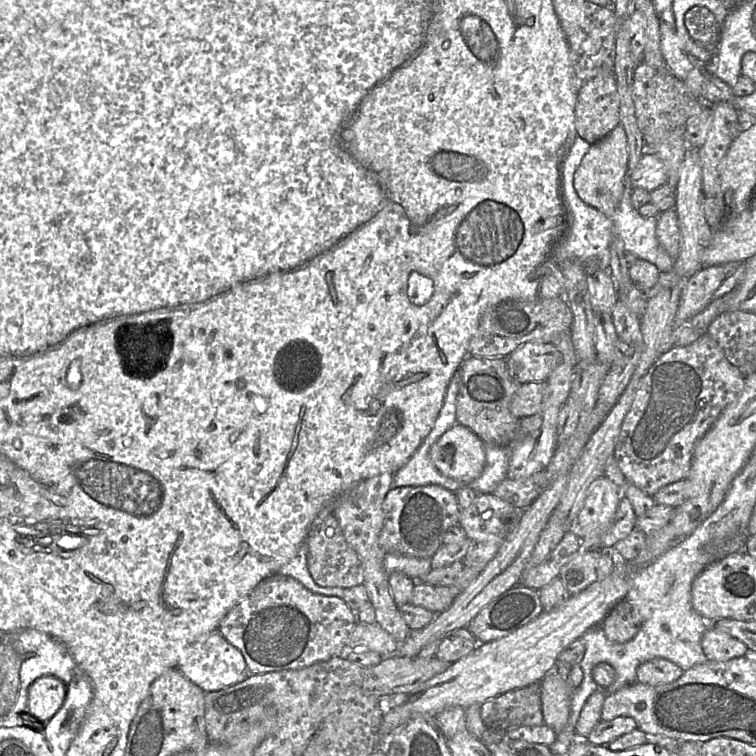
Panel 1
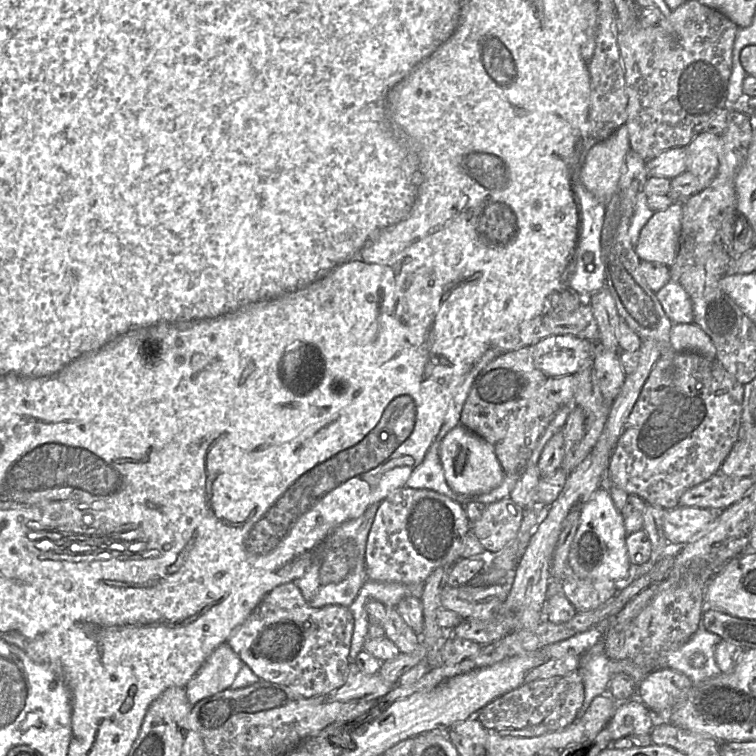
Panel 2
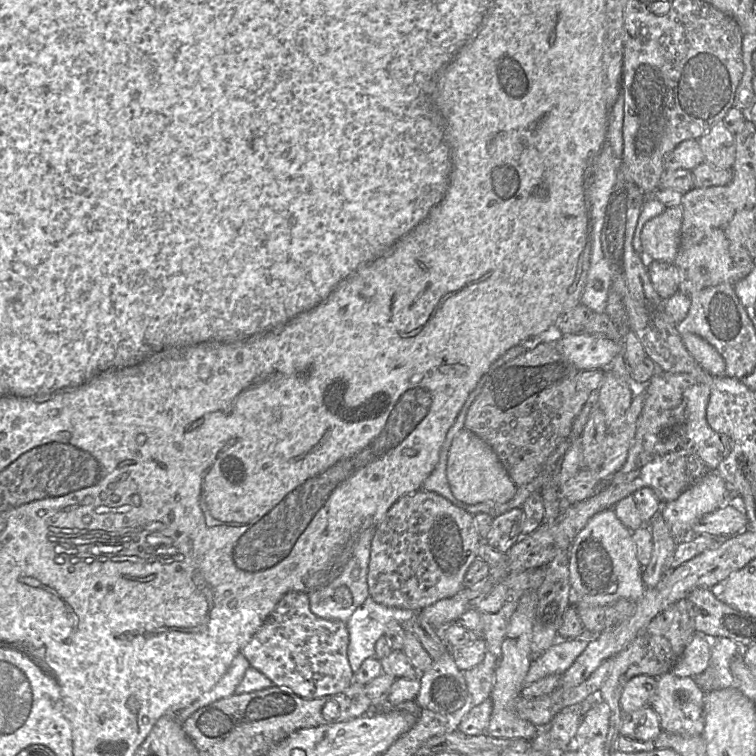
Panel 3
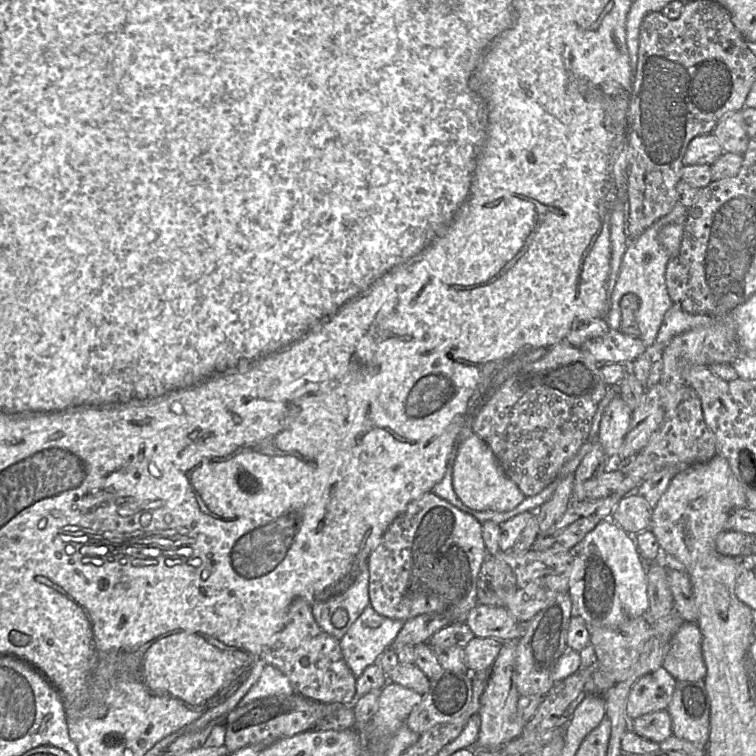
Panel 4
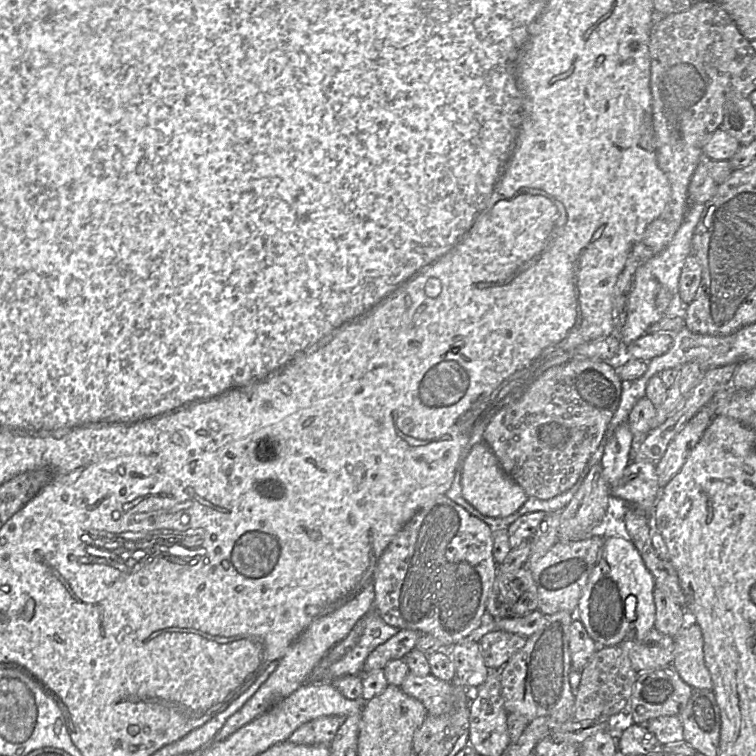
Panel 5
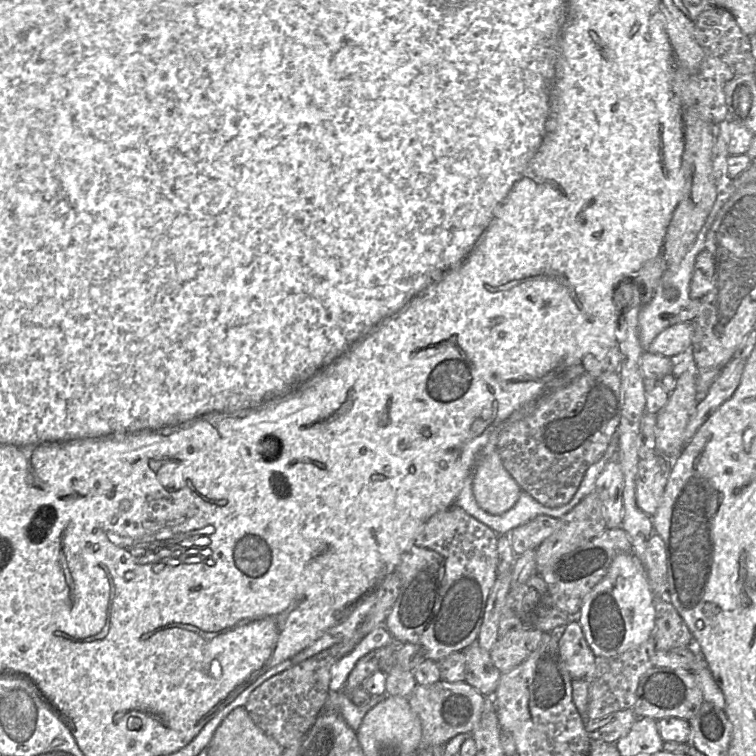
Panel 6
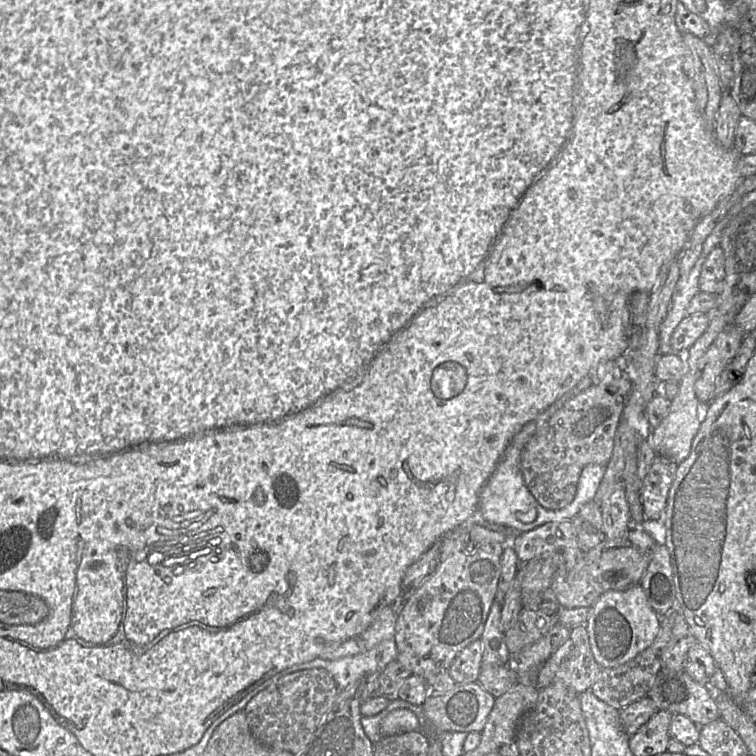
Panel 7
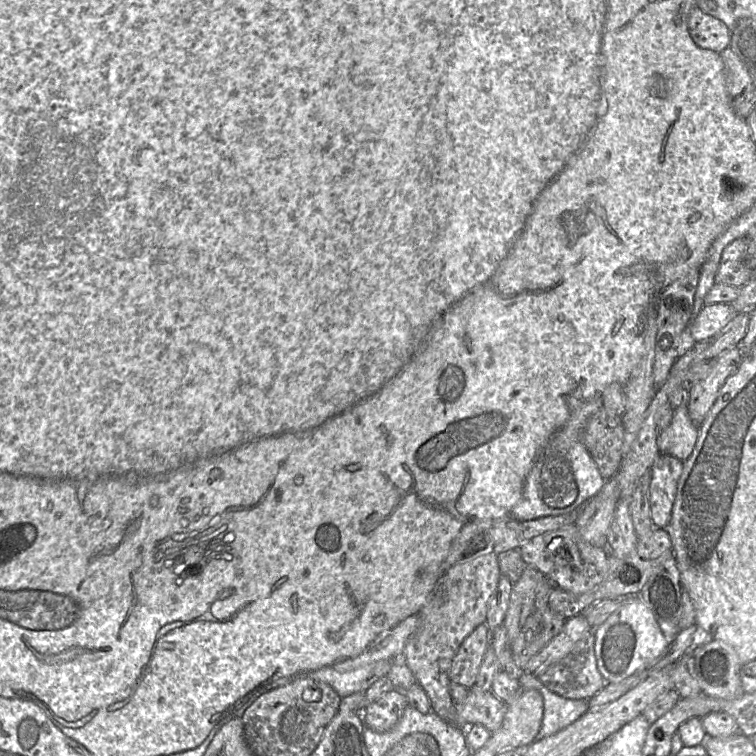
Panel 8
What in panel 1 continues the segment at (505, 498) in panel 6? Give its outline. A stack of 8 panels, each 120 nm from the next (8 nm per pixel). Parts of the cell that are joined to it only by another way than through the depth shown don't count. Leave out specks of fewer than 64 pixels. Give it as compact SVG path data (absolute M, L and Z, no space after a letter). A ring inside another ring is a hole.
M458 423L431 446L429 456L442 474L465 485L477 479L486 464L485 443Z

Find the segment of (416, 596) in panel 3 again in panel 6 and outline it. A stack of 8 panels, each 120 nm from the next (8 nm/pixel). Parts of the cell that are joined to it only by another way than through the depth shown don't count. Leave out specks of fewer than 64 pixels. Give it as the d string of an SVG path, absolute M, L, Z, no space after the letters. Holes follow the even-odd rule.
M451 505L421 527L411 547L403 554L396 571L401 580L399 595L385 620L385 626L399 644L414 643L425 650L425 658L435 662L462 651L477 641L487 600L497 578L498 534L487 525Z

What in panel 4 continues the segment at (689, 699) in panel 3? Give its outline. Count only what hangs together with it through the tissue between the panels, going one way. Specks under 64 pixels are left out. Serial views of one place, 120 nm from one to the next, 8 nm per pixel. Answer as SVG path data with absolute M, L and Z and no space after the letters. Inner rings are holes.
M677 681L666 711L671 717L673 736L703 748L707 747L710 733L710 701L703 681Z

